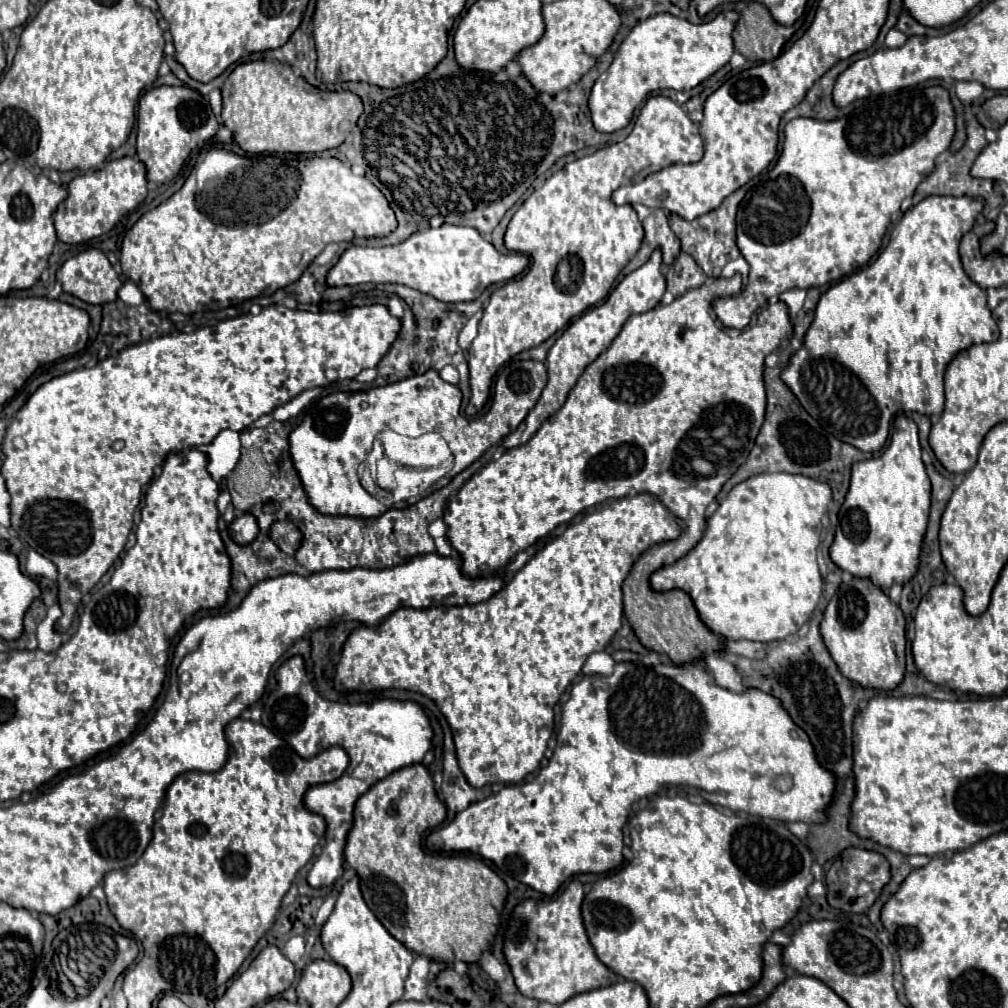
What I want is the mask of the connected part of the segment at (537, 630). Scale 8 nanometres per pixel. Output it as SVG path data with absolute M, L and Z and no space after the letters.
M643 492L643 494L625 496L625 498L619 498L611 504L605 504L605 506L597 508L595 512L587 514L579 524L569 526L563 534L553 538L539 552L535 552L535 556L495 596L491 596L485 602L479 602L479 604L473 604L473 606L469 606L469 604L467 606L449 606L449 608L439 606L439 608L427 608L427 610L401 608L401 610L393 612L389 618L385 618L385 622L375 626L375 628L369 628L369 626L355 628L349 634L347 642L343 644L343 652L341 652L341 660L337 664L337 670L335 670L333 686L339 692L343 692L343 690L369 692L369 690L377 690L377 688L403 688L403 690L413 690L413 692L425 694L427 698L431 698L437 704L437 708L443 712L443 716L447 718L447 722L451 726L455 748L457 748L457 760L459 760L461 772L465 774L469 784L473 784L475 788L481 788L485 784L495 784L495 782L521 784L527 774L531 774L539 768L539 762L545 756L547 742L549 742L551 732L553 732L553 708L555 708L557 700L567 690L567 686L575 680L575 676L581 672L587 656L603 650L609 644L609 640L615 636L615 632L621 628L621 624L623 624L621 584L623 584L625 576L629 574L633 562L653 544L675 540L679 536L681 536L681 526L677 524L675 516L653 494Z

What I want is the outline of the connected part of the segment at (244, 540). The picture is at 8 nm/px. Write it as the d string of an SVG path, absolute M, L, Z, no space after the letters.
M251 514L237 516L233 520L233 524L229 526L229 530L231 530L233 542L237 542L237 544L251 544L255 540L257 532L259 532L257 522L255 522L255 518Z

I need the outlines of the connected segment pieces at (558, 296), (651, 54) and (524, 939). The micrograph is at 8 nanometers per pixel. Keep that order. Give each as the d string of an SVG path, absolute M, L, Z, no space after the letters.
M651 96L623 142L565 164L521 204L505 232L505 248L531 256L533 264L521 280L507 282L491 294L479 334L469 348L471 404L477 412L487 404L493 376L501 364L521 350L539 346L571 318L601 302L619 272L637 254L643 226L633 207L615 206L611 194L625 182L647 178L671 164L689 164L701 158L703 140L697 124L673 100Z
M727 10L705 24L691 24L673 14L657 14L639 22L621 42L615 60L603 72L589 96L589 110L599 132L615 132L631 122L633 110L643 104L647 94L663 88L689 90L713 76L733 56L731 32L739 14Z
M571 880L551 900L523 900L513 908L503 934L503 956L523 996L557 1006L575 994L617 982L617 976L595 956L589 944L581 920L581 902L583 884Z

